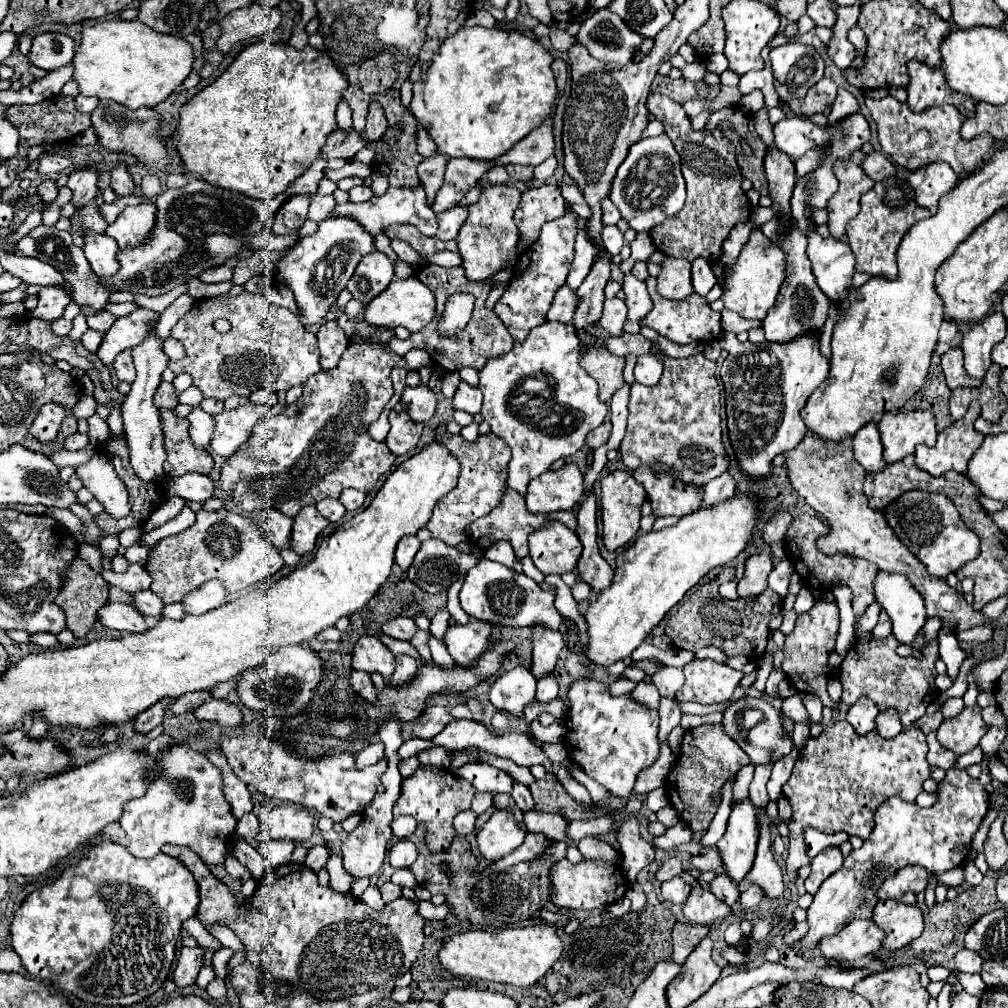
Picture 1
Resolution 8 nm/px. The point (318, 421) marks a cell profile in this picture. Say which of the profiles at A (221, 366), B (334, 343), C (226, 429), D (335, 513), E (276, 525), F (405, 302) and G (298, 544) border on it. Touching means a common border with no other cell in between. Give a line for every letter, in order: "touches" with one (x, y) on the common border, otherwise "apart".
A: touches (311, 375)
B: touches (340, 358)
C: touches (253, 429)
D: touches (326, 498)
E: touches (276, 509)
F: touches (371, 324)
G: touches (302, 507)

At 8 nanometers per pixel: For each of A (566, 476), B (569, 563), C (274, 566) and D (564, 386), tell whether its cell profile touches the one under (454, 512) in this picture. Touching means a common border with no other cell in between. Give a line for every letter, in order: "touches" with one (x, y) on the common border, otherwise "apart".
A: apart
B: apart
C: apart
D: touches (510, 451)

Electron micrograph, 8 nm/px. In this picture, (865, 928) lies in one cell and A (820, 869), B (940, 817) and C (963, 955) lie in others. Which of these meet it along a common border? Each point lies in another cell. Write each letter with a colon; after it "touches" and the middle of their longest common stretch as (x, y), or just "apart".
A: apart
B: touches (843, 927)
C: apart

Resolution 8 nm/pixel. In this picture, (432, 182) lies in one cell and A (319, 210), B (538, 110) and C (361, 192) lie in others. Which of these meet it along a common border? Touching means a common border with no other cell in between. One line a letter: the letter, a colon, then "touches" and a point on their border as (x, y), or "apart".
A: apart
B: touches (443, 153)
C: apart

